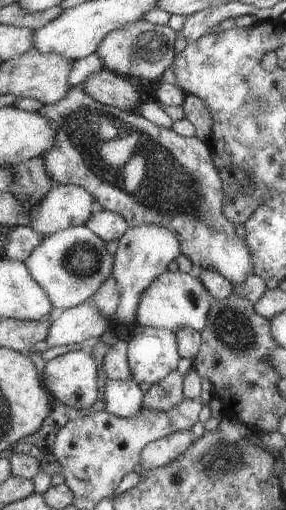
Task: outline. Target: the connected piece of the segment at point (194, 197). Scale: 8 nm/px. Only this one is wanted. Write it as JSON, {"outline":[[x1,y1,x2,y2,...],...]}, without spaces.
{"outline":[[82,85,68,88,67,95,54,104,38,108,56,130,56,146,44,152,44,166,58,185,84,188,96,202,96,208,109,210,122,216,129,227,162,224,172,228,179,237,182,254,188,257,196,271,214,270,222,274,235,288,254,273,251,248,236,234,236,226,224,216,223,182,216,168,210,145,196,136,184,138,174,129,146,120,140,112,126,112,96,102]]}

